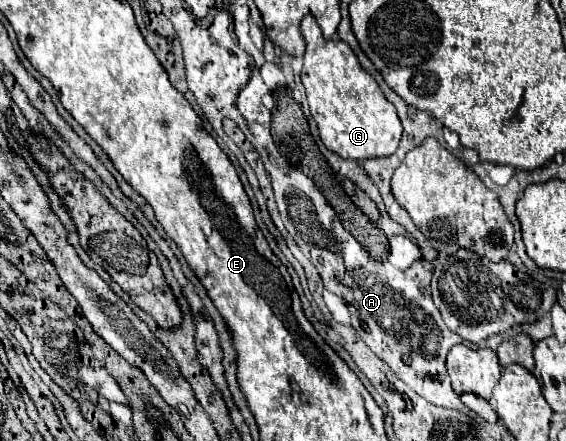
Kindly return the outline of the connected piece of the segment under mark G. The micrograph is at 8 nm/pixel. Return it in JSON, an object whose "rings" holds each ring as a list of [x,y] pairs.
{"rings":[[[312,16],[302,20],[302,34],[306,38],[302,84],[322,142],[338,156],[352,160],[394,154],[402,136],[400,118],[376,80],[360,66],[352,48],[340,40],[324,40]]]}

